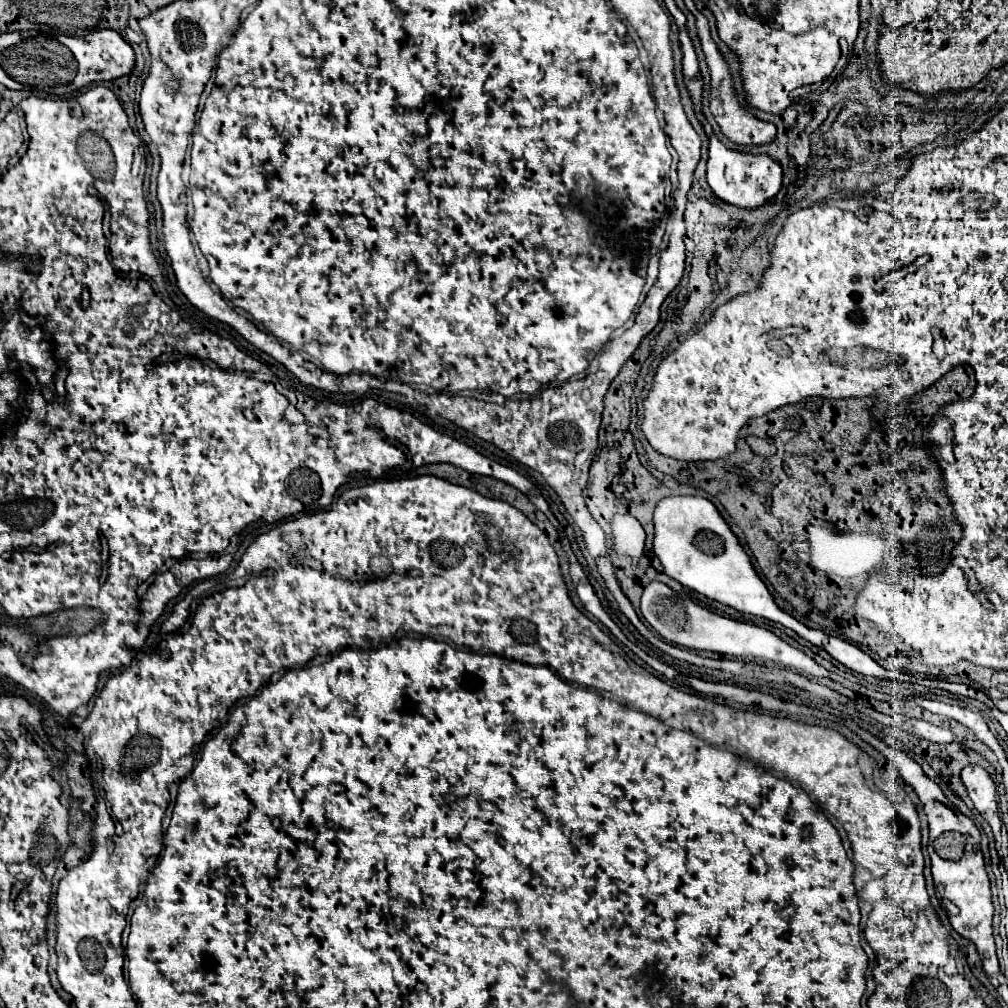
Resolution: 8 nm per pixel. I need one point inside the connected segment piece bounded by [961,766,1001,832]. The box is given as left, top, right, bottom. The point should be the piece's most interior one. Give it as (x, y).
(981, 789)

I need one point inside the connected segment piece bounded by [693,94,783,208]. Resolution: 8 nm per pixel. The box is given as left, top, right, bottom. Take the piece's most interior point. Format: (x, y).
(747, 180)

